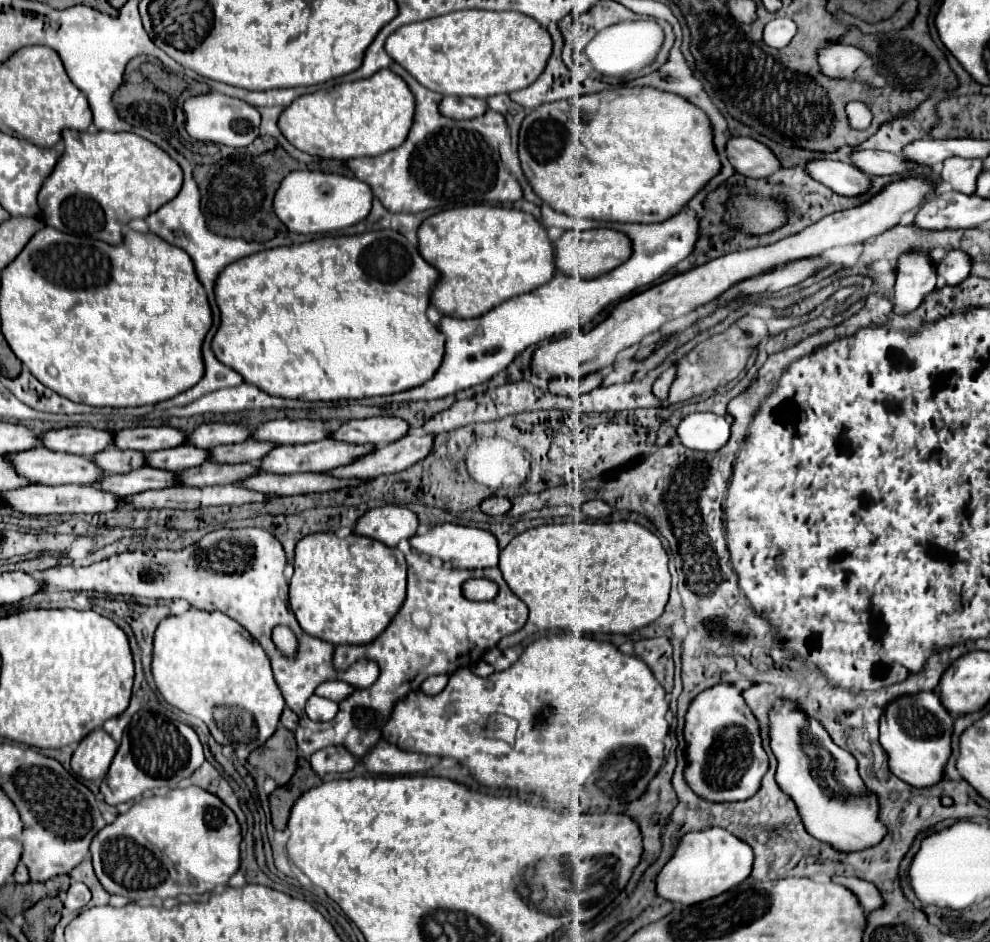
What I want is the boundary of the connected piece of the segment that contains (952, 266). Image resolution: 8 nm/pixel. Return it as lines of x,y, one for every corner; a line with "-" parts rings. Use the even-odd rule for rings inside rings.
950,251
938,265
936,273
946,281
946,285
962,283
972,271
972,257
964,251

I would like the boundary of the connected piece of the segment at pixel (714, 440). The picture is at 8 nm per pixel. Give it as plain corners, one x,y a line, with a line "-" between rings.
690,413
680,421
676,435
686,449
714,453
726,445
730,423
714,413

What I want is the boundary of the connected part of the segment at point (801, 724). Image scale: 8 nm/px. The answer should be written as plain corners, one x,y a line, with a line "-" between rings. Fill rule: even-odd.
786,701
780,713
770,715
770,733
772,753
778,759
776,783
796,803
802,823
810,835
840,853
870,849
886,837
886,825
878,817
878,795
864,785
858,771
852,775
852,763
856,763
856,759
846,749
832,743
830,735
818,721
806,717
-
852,779
858,779
854,787

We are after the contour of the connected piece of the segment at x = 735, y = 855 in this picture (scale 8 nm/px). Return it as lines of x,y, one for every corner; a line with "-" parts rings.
720,827
696,831
682,837
676,853
656,877
656,891
668,901
696,905
736,887
746,877
750,877
754,867
753,860
754,851
750,849
750,845
730,835
728,831
722,831

